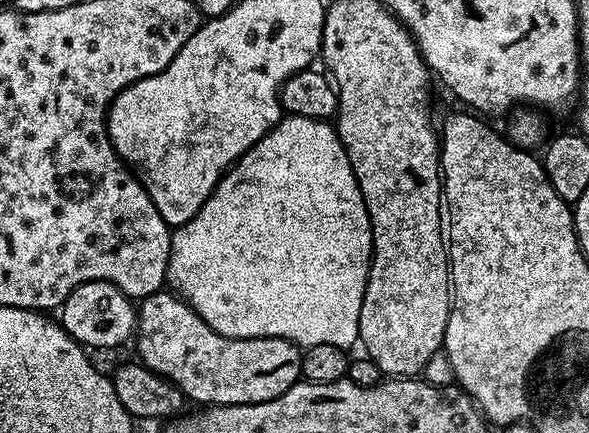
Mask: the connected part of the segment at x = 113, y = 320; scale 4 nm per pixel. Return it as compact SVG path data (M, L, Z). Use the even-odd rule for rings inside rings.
M95 280L78 286L65 298L58 308L58 323L85 349L116 348L133 339L137 311L137 305L118 286L105 280Z

